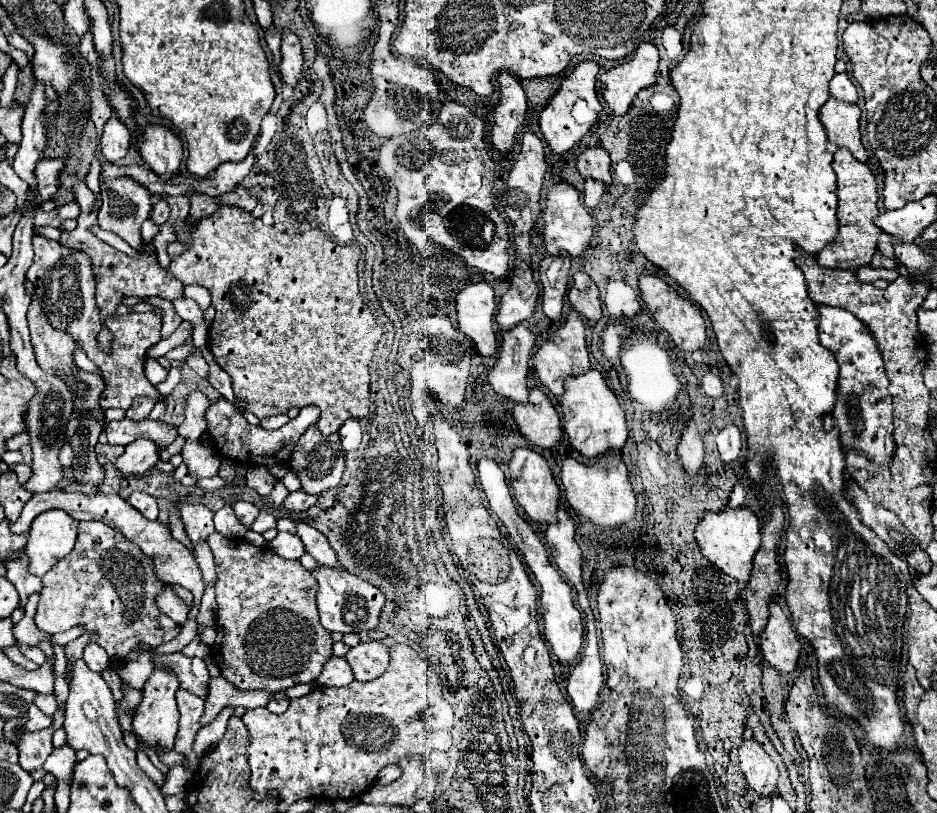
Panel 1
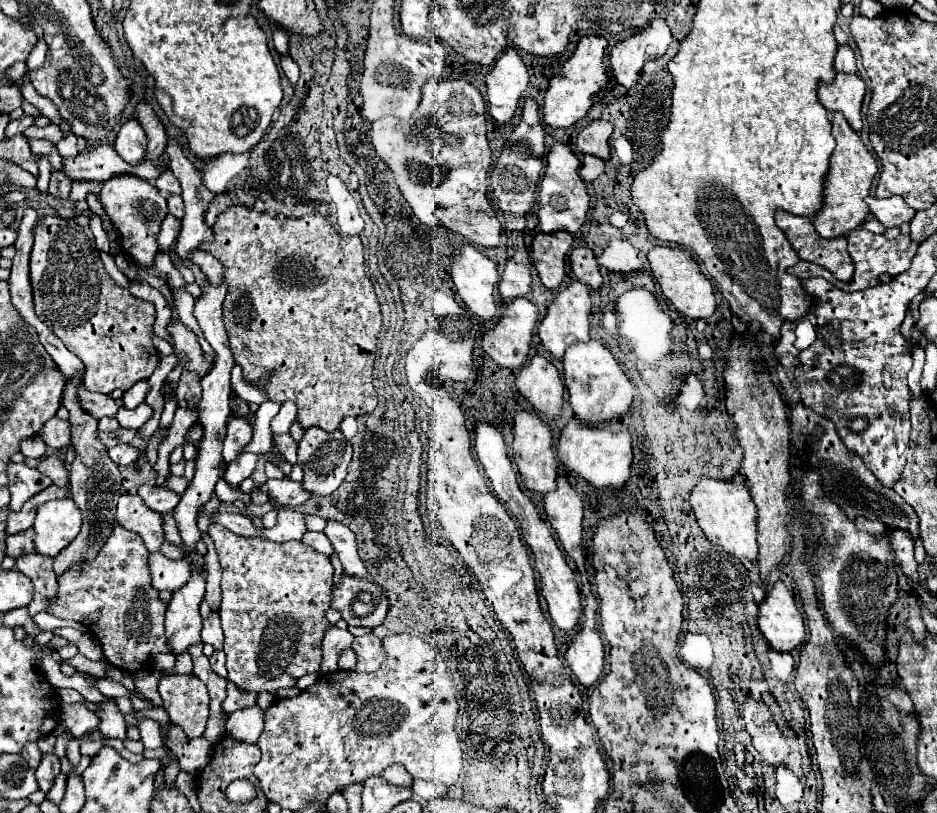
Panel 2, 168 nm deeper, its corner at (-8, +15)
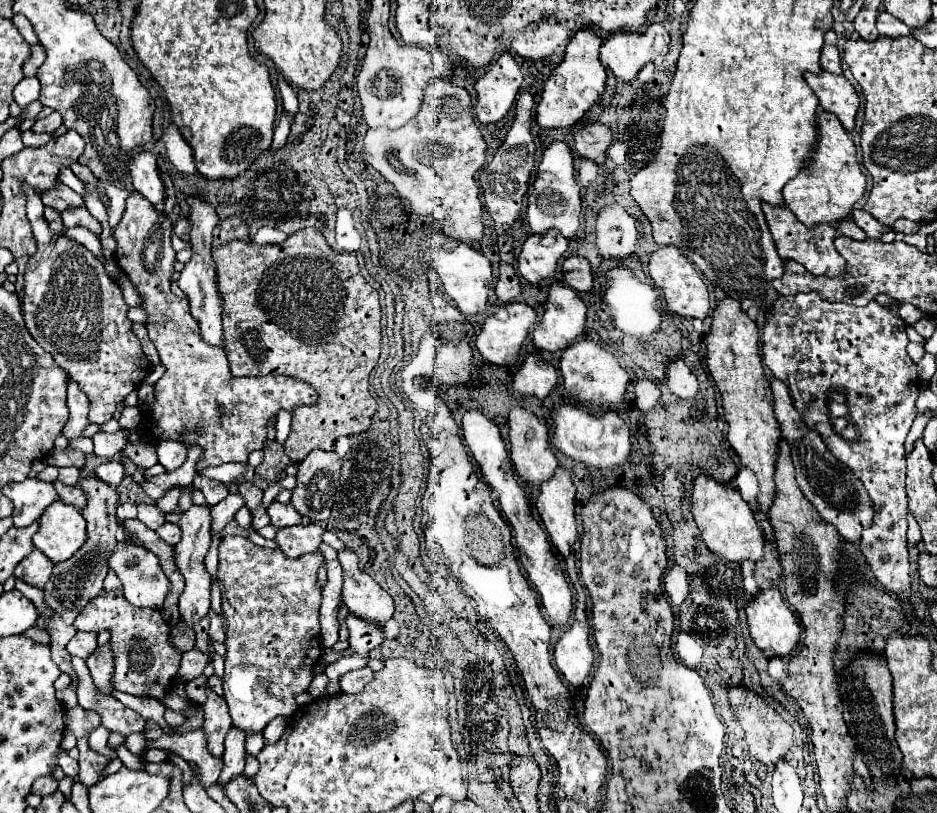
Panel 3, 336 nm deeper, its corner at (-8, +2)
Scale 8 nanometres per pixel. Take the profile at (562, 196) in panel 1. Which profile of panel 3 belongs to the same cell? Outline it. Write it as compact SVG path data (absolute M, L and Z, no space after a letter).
M551 142L541 158L537 174L531 184L531 192L527 198L527 222L533 232L545 234L549 228L557 228L565 238L573 238L579 228L581 214L581 188L575 180L573 156L565 142Z

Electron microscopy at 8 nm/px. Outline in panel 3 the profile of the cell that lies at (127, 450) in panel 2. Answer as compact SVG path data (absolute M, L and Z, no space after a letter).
M111 460L111 462L105 462L105 464L99 464L97 468L95 468L95 476L101 480L101 482L105 482L105 484L109 484L109 486L119 486L119 482L123 480L123 464L119 464L119 462L115 462L115 460Z

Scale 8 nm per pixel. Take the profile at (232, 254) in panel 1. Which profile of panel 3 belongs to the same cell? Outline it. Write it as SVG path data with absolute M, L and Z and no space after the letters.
M303 228L299 232L295 232L293 236L289 236L283 244L279 246L255 246L253 242L231 242L229 246L221 246L217 250L213 250L213 260L215 260L215 268L217 268L217 288L223 300L223 350L227 354L229 360L229 370L233 376L267 376L267 374L285 374L285 376L295 376L301 378L303 382L311 382L311 386L317 388L317 392L321 392L321 402L313 408L301 408L293 412L293 422L291 422L291 434L289 440L285 442L285 452L293 462L301 462L311 450L321 448L321 450L333 450L333 444L337 438L341 436L353 436L353 434L361 434L369 428L371 418L377 410L375 398L369 392L369 374L373 370L373 366L379 360L381 354L381 308L379 308L379 294L377 290L361 276L359 266L357 266L357 258L355 254L339 254L335 250L329 248L325 236L315 230L315 228Z

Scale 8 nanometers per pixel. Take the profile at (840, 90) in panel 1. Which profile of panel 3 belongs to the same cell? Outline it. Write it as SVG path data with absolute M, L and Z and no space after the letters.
M823 44L821 48L821 68L831 74L841 74L841 56L839 48L831 44Z

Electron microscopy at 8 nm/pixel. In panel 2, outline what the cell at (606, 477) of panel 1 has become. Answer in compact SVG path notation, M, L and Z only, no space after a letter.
M571 421L561 431L559 461L567 471L583 477L597 489L621 491L631 477L631 435L621 421L609 421L603 427L589 427L579 421Z

